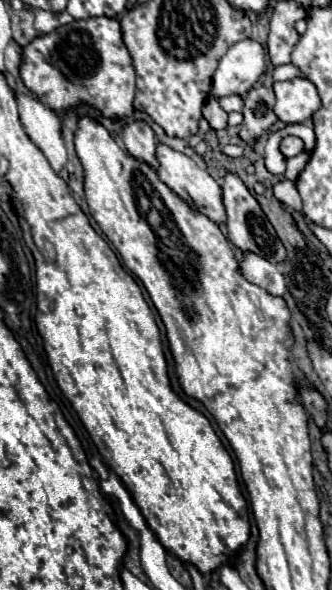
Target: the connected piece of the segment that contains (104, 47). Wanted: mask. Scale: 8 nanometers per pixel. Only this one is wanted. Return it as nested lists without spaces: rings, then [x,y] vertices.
[[[91,17],[35,37],[21,49],[19,75],[25,87],[57,115],[81,105],[89,105],[113,121],[133,115],[135,69],[121,39],[117,19]]]

